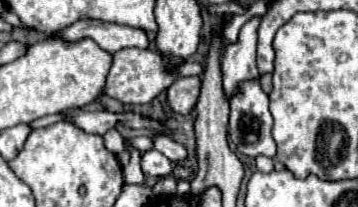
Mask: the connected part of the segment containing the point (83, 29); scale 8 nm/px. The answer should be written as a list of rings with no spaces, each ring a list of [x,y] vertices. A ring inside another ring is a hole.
[[[94,19],[76,21],[74,25],[60,31],[60,35],[70,41],[90,37],[102,49],[106,49],[110,53],[116,53],[118,49],[124,49],[124,47],[138,47],[138,49],[150,47],[150,39],[142,29],[134,29],[128,25],[118,25],[118,23],[94,21]]]

